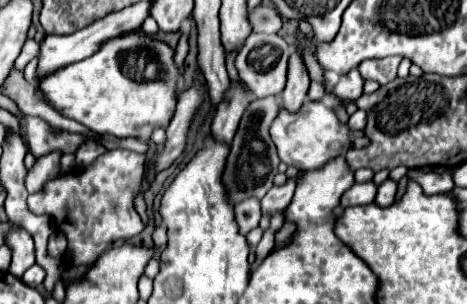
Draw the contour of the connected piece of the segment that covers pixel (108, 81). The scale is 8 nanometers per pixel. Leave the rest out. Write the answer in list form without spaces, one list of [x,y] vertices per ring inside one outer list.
[[[128,34],[106,40],[102,48],[98,48],[98,52],[92,54],[90,58],[68,64],[40,78],[40,90],[44,98],[62,116],[72,118],[102,136],[104,134],[112,134],[116,138],[142,136],[144,140],[150,138],[154,128],[166,128],[166,124],[170,122],[176,108],[176,86],[178,86],[178,66],[174,64],[174,50],[164,42],[140,34]]]

